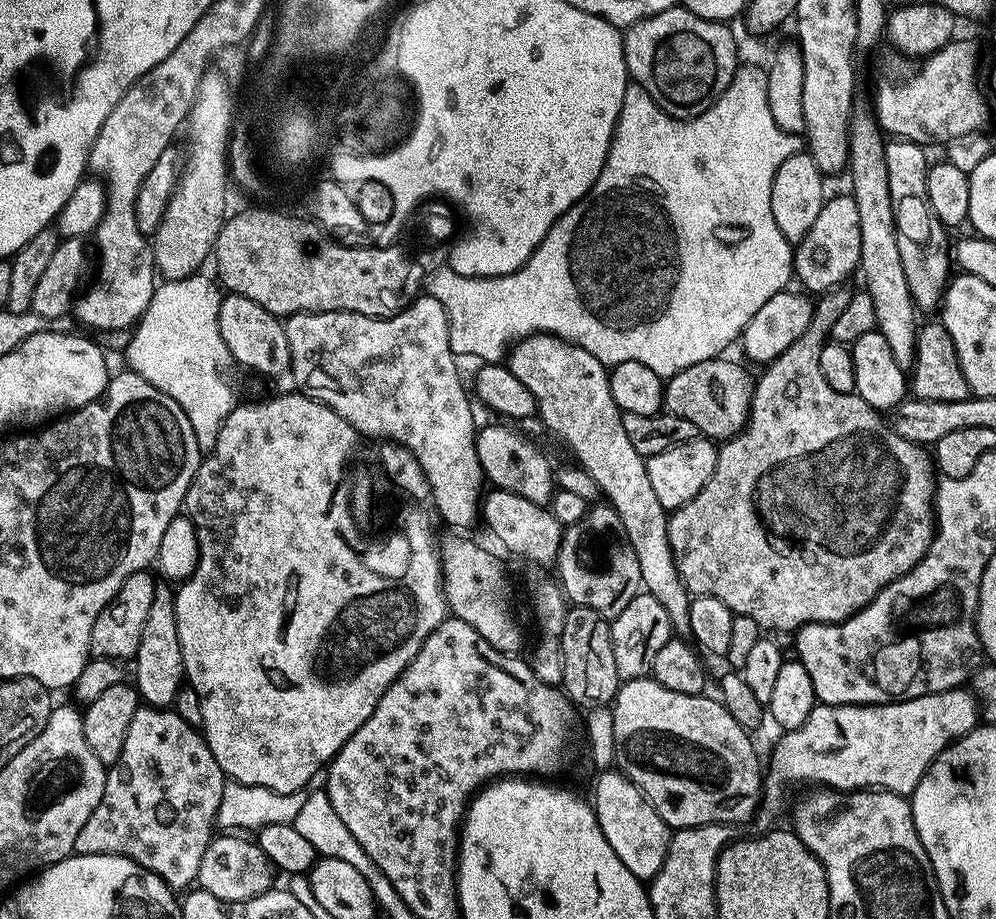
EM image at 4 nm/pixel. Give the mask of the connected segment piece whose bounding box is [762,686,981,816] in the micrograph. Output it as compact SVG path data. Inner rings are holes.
M964 686L909 700L893 700L891 704L830 706L817 703L802 726L781 735L772 757L766 760L766 775L762 780L762 812L768 816L778 815L784 808L784 799L791 784L823 786L838 792L887 790L905 798L911 797L928 767L936 761L936 756L942 754L944 748L961 740L967 732L973 732L980 719L980 706Z

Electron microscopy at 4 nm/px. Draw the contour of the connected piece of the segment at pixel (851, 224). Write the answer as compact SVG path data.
M850 194L825 199L809 232L794 248L794 276L801 280L809 293L823 294L841 287L851 272L860 267L862 229L858 227L858 206Z

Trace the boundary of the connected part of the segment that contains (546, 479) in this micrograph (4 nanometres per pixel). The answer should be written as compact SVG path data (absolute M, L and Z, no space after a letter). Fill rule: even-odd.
M504 422L488 424L476 434L476 450L478 462L484 471L485 481L493 489L501 488L510 494L518 494L529 502L551 505L554 491L554 464L544 457L544 452L532 440L527 440L520 432ZM505 424L505 425L504 425Z

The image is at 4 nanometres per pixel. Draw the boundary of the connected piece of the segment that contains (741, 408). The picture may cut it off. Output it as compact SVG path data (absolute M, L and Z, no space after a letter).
M728 358L694 362L694 366L686 366L686 370L667 377L664 386L664 408L678 418L686 418L686 422L694 422L697 433L713 442L731 440L738 435L747 424L748 411L752 408L754 376L751 376L738 361L724 359Z

